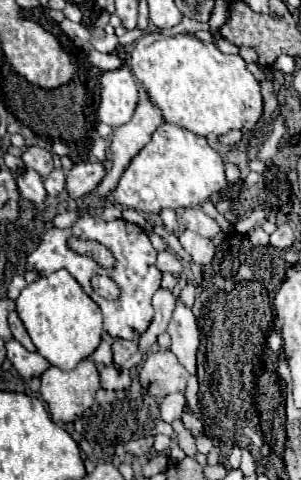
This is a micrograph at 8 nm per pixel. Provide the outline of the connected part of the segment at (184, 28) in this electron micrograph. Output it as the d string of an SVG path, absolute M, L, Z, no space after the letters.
M185 17L179 25L167 29L167 31L163 31L163 33L167 33L167 35L177 35L177 33L195 33L195 31L199 31L199 29L205 29L205 31L207 31L207 29L209 29L208 23L191 21L189 17Z

